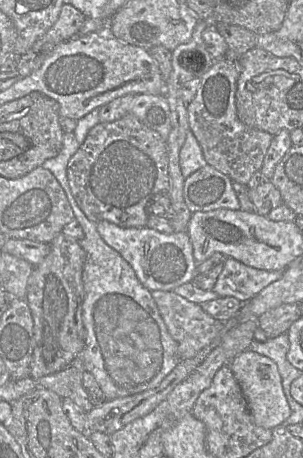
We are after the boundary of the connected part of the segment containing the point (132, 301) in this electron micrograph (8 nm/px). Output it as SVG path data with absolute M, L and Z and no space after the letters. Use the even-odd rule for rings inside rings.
M64 133L60 153L43 163L62 186L80 223L84 237L80 245L86 252L83 269L83 323L87 331L86 346L71 365L91 372L107 400L142 393L157 387L180 361L177 342L170 335L151 291L138 279L132 266L110 247L97 231L97 224L87 218L70 189L67 165L79 149L75 134Z

